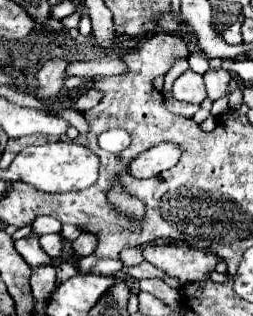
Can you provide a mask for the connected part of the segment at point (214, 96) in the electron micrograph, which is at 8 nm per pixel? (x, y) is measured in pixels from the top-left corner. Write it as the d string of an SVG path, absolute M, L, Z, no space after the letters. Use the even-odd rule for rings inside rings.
M207 70L205 72L205 86L213 102L223 98L223 94L227 94L227 84L231 84L231 74L227 70Z

